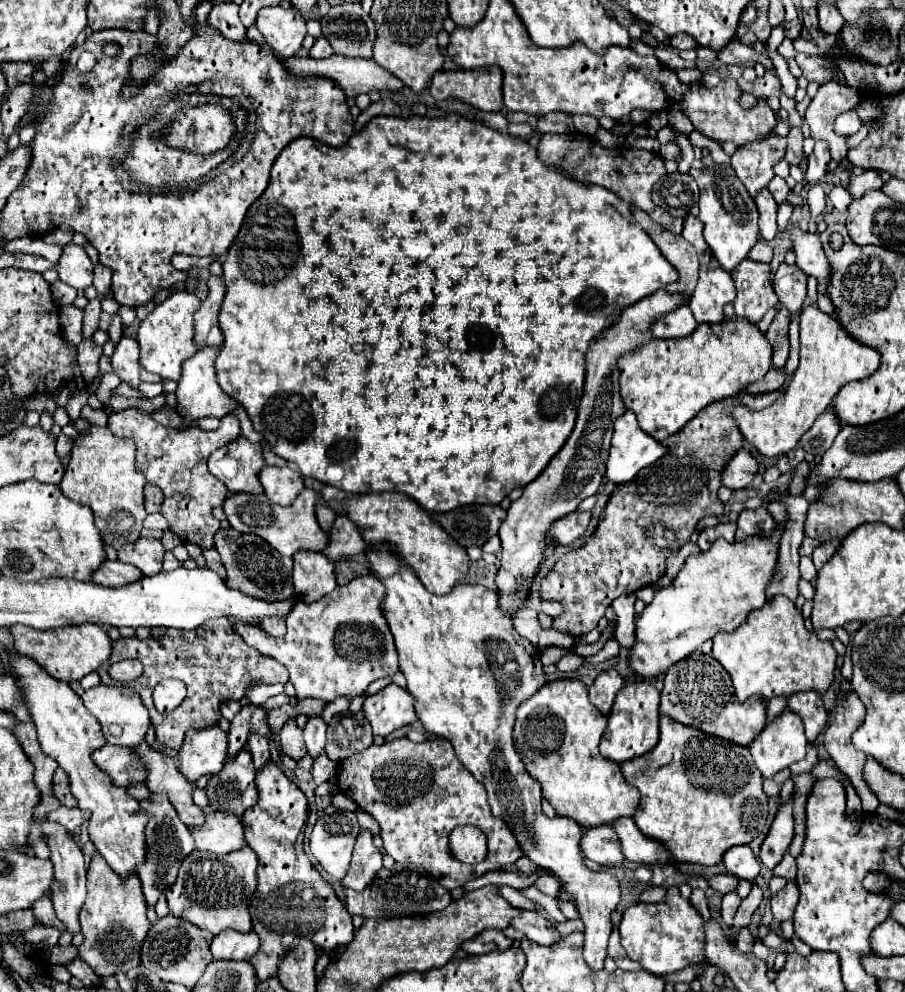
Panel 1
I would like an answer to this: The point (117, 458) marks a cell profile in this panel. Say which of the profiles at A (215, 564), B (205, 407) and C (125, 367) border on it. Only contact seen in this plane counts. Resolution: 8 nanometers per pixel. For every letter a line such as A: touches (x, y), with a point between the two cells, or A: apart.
A: apart
B: apart
C: apart

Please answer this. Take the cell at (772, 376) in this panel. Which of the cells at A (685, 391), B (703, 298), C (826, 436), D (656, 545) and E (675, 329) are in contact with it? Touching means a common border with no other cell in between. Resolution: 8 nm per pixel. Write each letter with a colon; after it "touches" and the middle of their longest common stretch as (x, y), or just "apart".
A: touches (759, 379)
B: apart
C: apart
D: touches (764, 392)
E: apart

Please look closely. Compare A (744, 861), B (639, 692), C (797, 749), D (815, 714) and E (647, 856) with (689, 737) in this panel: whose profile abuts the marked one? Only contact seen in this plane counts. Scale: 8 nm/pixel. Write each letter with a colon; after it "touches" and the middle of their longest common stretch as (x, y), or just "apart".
A: touches (731, 847)
B: touches (652, 748)
C: touches (754, 763)
D: apart
E: touches (651, 838)

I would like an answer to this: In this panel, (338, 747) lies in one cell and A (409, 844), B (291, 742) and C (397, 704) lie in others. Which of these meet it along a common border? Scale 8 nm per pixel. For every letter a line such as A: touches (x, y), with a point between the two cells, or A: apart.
A: touches (354, 754)
B: apart
C: touches (369, 722)

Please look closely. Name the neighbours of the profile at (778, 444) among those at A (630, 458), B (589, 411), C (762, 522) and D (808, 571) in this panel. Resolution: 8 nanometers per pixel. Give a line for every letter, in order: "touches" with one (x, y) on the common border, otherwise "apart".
A: apart
B: apart
C: apart
D: apart

